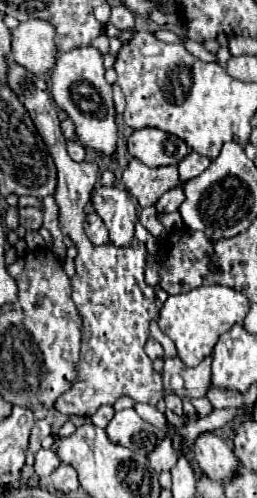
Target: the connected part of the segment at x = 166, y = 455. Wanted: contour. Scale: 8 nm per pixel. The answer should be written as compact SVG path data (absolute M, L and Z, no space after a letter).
M163 438L163 442L157 446L157 450L149 456L149 462L153 466L153 470L157 470L157 474L167 472L173 468L173 464L177 462L179 454L173 450L173 444L169 438Z

